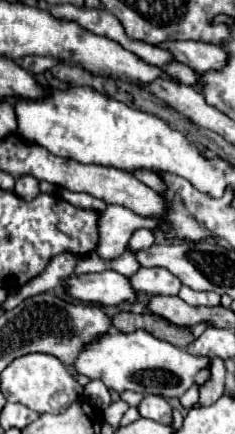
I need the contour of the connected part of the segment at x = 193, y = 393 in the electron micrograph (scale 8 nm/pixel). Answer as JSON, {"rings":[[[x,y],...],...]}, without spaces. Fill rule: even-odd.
{"rings":[[[193,385],[189,388],[180,398],[180,403],[183,407],[190,409],[194,407],[199,400],[199,388],[197,385]]]}

